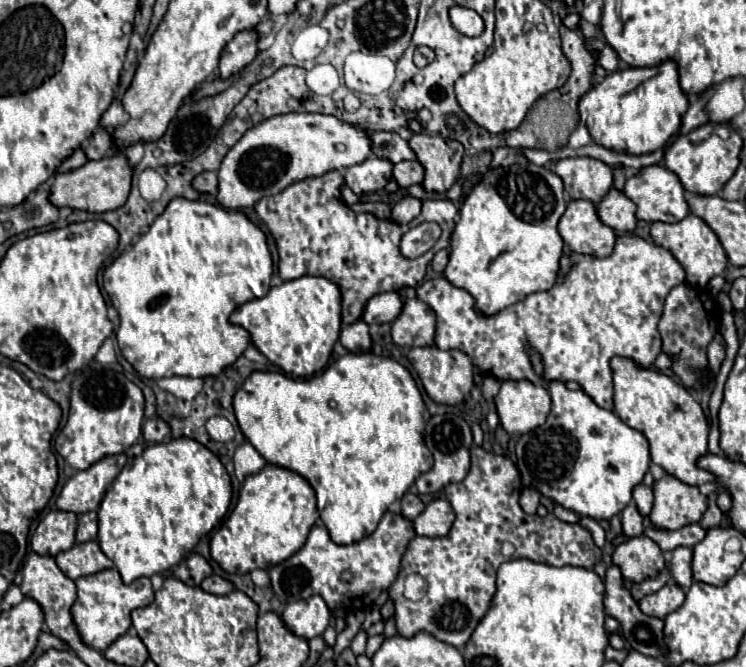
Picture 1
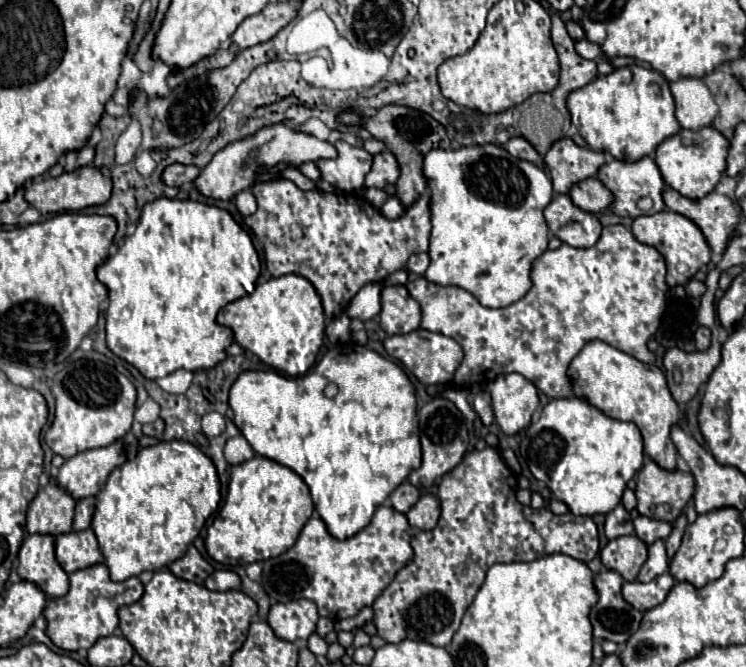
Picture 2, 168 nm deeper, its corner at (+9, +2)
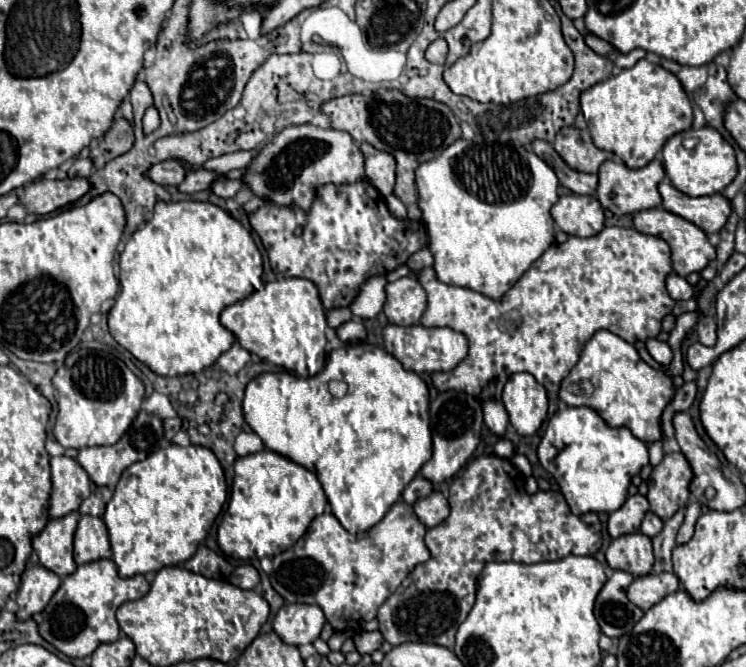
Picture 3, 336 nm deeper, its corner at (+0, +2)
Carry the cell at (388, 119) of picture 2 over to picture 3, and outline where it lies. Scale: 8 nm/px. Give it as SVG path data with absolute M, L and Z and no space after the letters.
M381 88L371 96L347 94L331 98L321 104L321 112L329 116L331 128L345 130L353 136L357 144L367 142L377 150L389 152L395 158L395 188L393 194L407 206L409 220L419 220L421 210L417 208L417 188L415 188L415 168L433 156L439 156L449 144L461 138L459 120L451 108L443 102L431 98L409 98L399 90Z

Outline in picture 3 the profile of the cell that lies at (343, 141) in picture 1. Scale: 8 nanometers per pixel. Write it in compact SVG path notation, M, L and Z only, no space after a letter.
M209 170L187 172L187 176L183 178L183 182L177 186L177 190L185 192L185 194L195 194L195 192L201 192L201 190L209 188L209 184L213 180L223 180L223 176L215 174L215 172L209 172Z

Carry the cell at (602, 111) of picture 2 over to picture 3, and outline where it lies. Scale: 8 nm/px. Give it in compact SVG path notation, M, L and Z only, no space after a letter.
M645 58L633 68L621 70L617 76L585 90L581 94L581 110L595 146L613 152L629 168L647 166L663 148L667 138L689 130L693 124L691 100L679 78Z

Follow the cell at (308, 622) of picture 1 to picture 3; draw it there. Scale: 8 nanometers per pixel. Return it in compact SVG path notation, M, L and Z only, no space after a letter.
M285 604L273 620L273 630L277 632L279 638L283 638L283 642L301 646L317 640L323 624L325 624L325 614L319 606Z

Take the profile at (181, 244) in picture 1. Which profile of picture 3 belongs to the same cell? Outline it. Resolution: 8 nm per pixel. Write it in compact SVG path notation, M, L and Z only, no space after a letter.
M191 200L189 202L159 202L153 210L153 218L143 228L133 232L133 236L125 244L125 250L119 256L119 294L117 294L115 304L113 304L113 308L109 310L109 316L107 316L109 332L125 350L129 350L139 362L149 366L159 376L195 374L195 372L211 366L235 342L235 336L219 324L219 314L221 314L223 308L235 304L235 302L243 300L245 296L249 296L251 292L259 290L263 286L261 272L263 272L263 260L261 260L261 254L259 254L251 234L231 214L227 214L225 210L221 210L219 206L209 204L209 202L191 202Z

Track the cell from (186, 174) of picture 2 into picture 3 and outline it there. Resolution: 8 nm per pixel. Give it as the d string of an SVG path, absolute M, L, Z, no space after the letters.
M177 160L157 162L147 170L147 176L161 186L177 186L185 178L187 170Z

